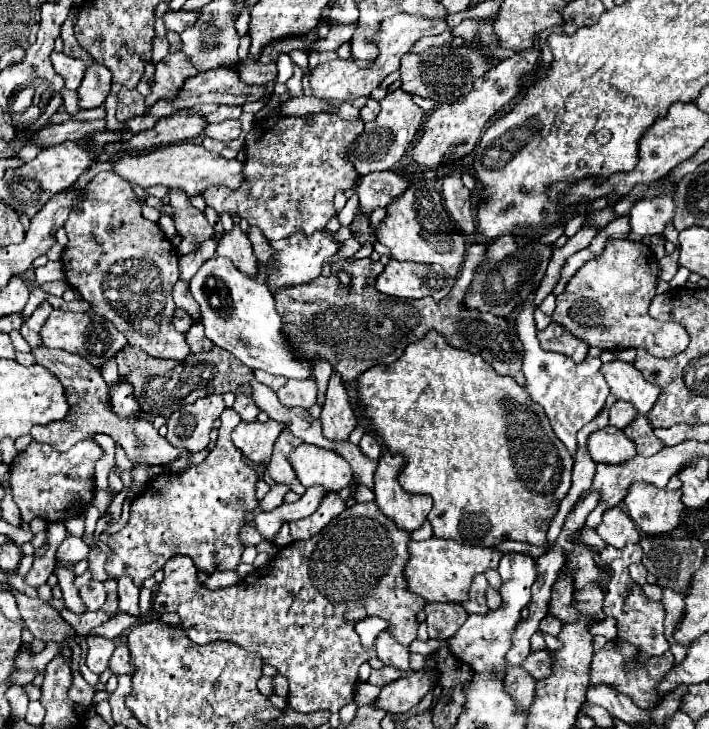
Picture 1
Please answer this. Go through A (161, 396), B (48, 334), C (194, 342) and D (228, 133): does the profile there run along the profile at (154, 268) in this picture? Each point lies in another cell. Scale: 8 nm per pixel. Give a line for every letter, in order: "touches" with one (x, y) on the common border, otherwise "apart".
A: touches (155, 356)
B: touches (111, 323)
C: touches (187, 343)
D: apart

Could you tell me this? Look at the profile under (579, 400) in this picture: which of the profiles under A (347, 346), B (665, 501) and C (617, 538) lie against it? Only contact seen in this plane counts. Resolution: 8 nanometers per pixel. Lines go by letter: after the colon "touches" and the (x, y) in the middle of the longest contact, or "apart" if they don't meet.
A: touches (523, 355)
B: apart
C: apart

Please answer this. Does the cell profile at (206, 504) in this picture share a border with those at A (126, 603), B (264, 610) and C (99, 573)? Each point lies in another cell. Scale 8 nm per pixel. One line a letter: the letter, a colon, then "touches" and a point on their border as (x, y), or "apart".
A: touches (130, 578)
B: touches (181, 555)
C: touches (105, 570)

